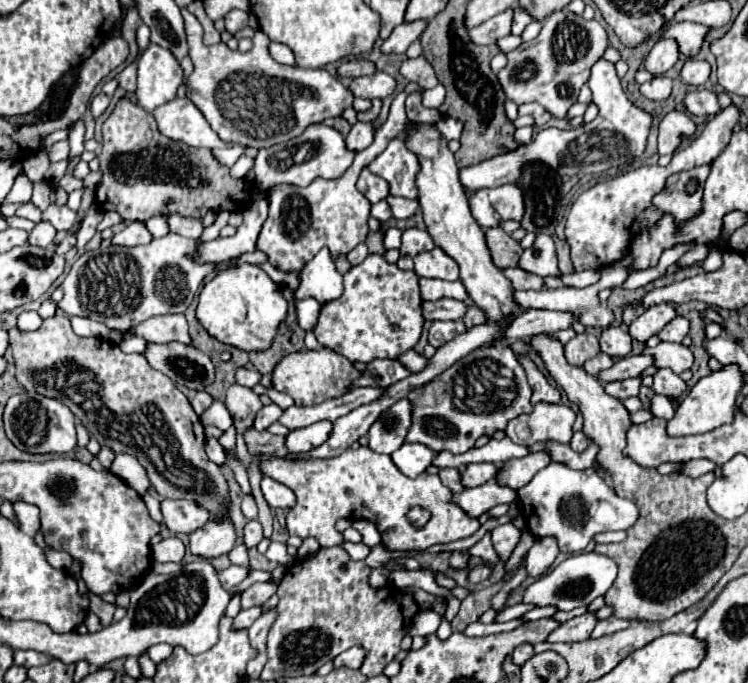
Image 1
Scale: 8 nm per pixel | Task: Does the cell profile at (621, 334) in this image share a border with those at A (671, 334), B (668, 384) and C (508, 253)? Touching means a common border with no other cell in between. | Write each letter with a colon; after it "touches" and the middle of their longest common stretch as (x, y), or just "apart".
A: apart
B: apart
C: apart

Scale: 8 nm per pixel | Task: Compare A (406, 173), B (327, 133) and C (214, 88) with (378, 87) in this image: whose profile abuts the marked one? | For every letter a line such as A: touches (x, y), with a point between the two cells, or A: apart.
A: apart
B: apart
C: touches (351, 92)

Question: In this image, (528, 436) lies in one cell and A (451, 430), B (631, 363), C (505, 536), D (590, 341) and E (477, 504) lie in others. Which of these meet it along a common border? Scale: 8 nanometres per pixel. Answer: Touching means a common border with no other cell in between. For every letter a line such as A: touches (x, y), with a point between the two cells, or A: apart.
A: touches (518, 415)
B: apart
C: apart
D: apart
E: apart

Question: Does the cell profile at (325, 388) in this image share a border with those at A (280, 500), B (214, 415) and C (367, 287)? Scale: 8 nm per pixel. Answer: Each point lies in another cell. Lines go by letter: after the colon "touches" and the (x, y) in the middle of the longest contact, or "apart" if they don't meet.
A: apart
B: apart
C: touches (337, 353)

